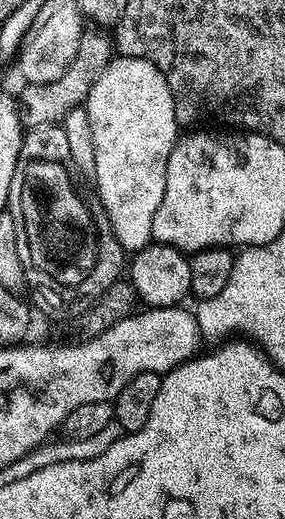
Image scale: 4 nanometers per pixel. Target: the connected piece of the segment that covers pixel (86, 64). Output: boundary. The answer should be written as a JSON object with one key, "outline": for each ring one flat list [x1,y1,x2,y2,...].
{"outline":[[84,30,78,41,78,53,74,57,74,61,70,61,66,73,62,73,62,77,58,77,58,81,21,86,20,95,18,94,20,118,28,127,60,123,66,117,66,113,70,113,70,109,87,104,90,89,94,89,94,81,98,81,102,69,106,69,106,65,114,57,113,40,109,36,107,39,100,31,103,30]]}

